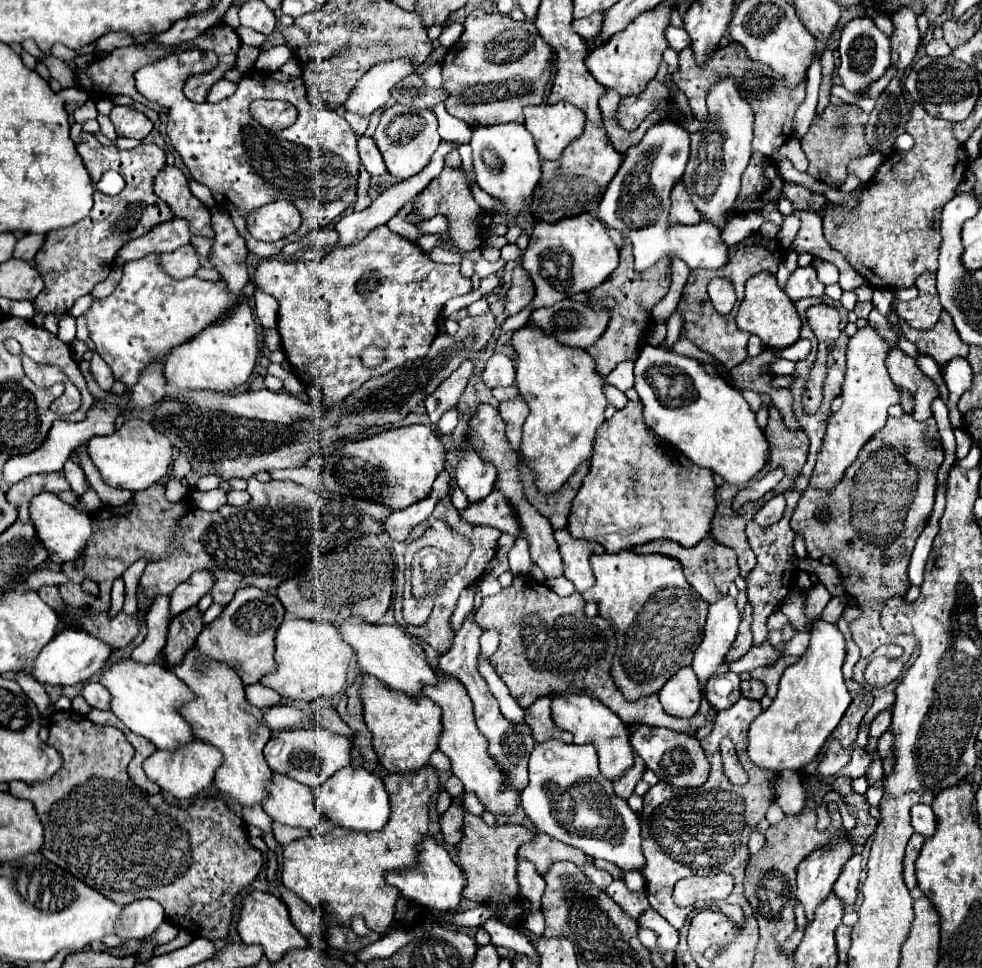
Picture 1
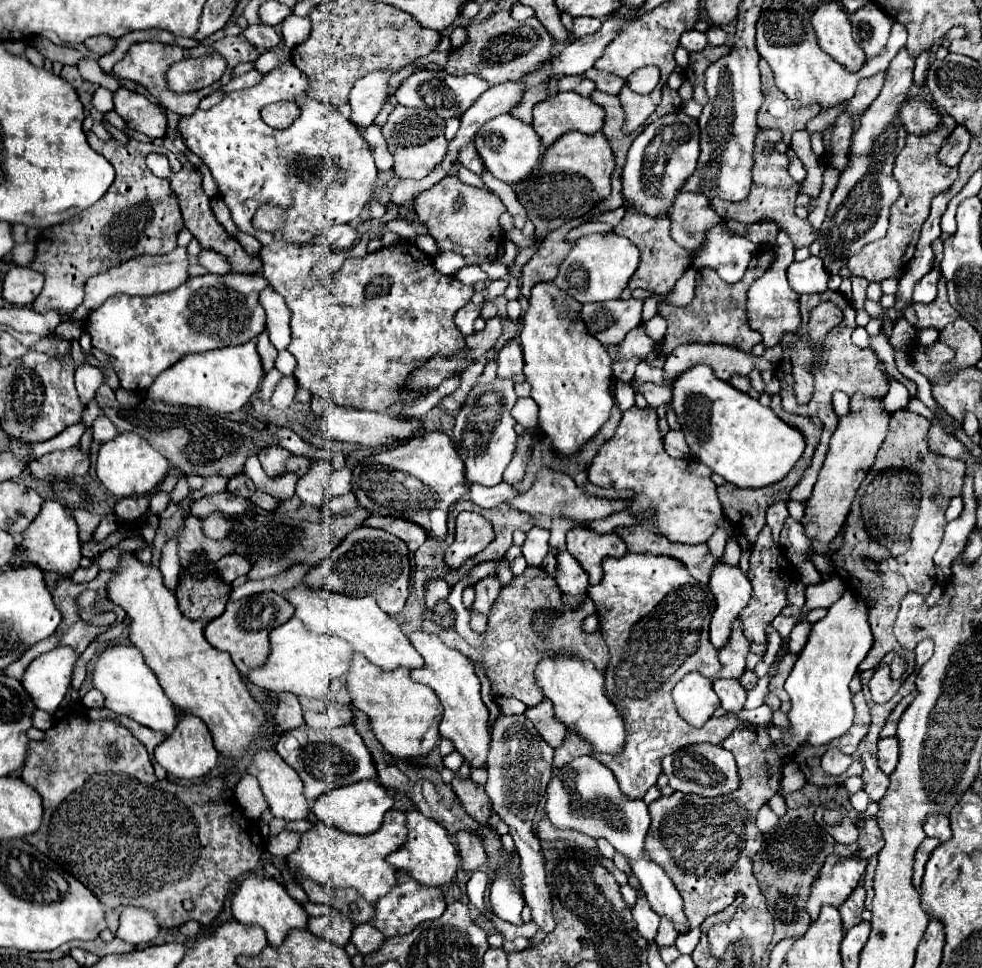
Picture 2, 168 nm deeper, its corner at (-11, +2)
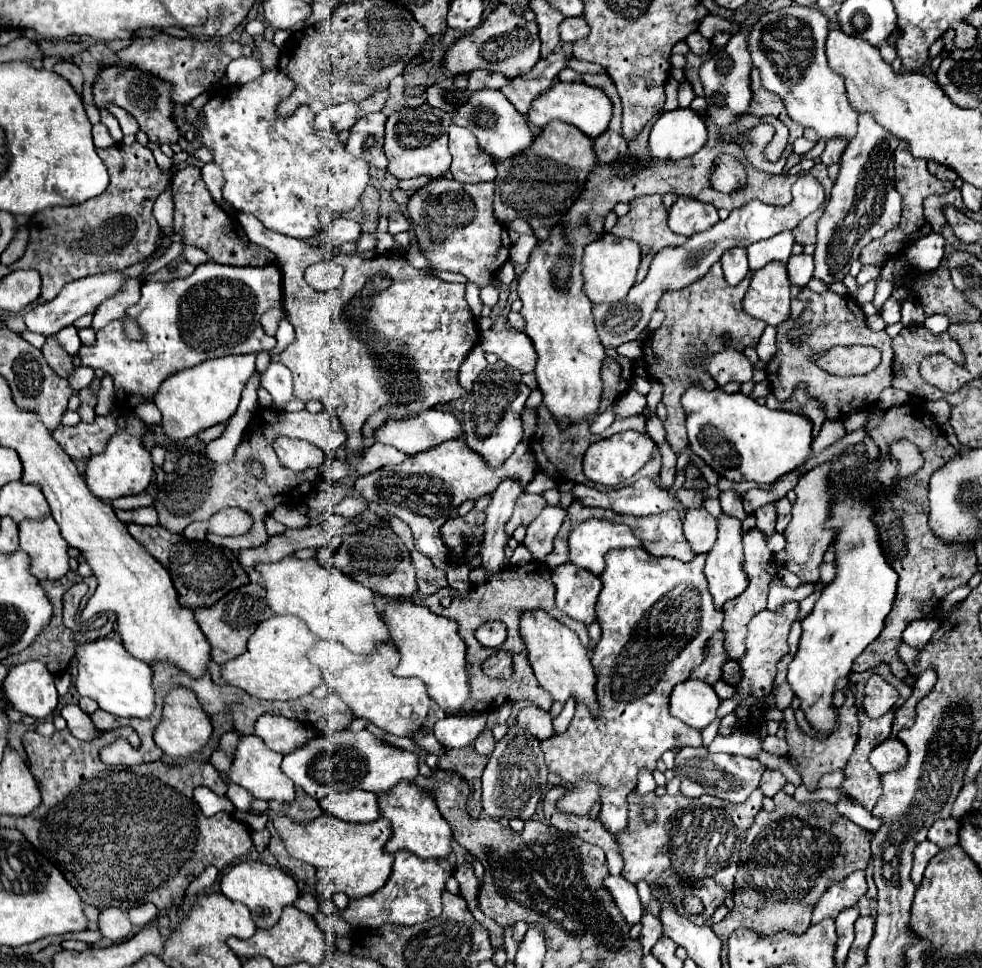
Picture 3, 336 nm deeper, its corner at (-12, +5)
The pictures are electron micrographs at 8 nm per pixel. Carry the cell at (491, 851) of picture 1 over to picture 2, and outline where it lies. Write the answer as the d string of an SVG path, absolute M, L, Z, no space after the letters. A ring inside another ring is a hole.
M455 771L455 777L451 781L453 791L463 803L463 809L481 825L487 825L487 819L491 817L491 801L483 789L483 785L477 785L471 777L463 777L459 771Z

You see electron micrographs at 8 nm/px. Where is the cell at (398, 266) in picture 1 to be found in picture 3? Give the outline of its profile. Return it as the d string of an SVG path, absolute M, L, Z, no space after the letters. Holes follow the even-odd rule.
M238 214L238 222L242 224L250 242L274 252L282 272L282 304L288 322L296 330L296 340L280 354L280 362L294 374L294 396L304 402L320 400L324 402L326 410L334 410L348 434L348 450L358 452L374 444L374 440L362 438L362 426L370 414L382 408L388 410L388 418L402 418L406 414L418 414L434 408L436 404L446 404L466 396L458 384L458 368L468 352L478 344L480 330L464 298L464 284L442 282L424 270L416 270L398 252L378 254L374 258L338 254L334 260L346 270L340 288L332 292L318 292L304 282L304 270L306 266L324 260L322 246L266 230L262 222L250 214ZM368 336L380 338L386 342L386 346L368 346Z

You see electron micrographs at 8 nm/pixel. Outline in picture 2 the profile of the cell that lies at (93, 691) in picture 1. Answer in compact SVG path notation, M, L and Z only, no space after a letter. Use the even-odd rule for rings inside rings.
M91 689L91 691L87 691L87 693L81 697L81 705L83 705L85 709L99 709L99 707L103 707L103 697L101 697L101 693L97 693L95 689Z

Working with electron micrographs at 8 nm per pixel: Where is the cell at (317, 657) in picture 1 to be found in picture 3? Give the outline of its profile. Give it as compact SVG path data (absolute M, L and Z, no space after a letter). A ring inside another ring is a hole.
M272 616L270 620L262 622L250 636L246 652L222 666L222 676L228 684L238 686L262 700L300 698L318 688L318 684L322 682L318 666L314 666L306 658L314 642L318 642L318 636L310 634L310 630L306 630L306 624L300 618Z

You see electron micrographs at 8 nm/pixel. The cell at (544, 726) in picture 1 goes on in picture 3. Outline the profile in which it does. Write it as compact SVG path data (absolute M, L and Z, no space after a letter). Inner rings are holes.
M534 704L524 706L518 712L518 724L528 728L538 740L548 740L554 736L554 724L552 724L552 714L548 710L542 710Z

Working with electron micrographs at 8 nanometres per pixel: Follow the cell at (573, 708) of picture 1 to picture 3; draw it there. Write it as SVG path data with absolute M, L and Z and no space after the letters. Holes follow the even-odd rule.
M532 610L522 614L520 634L526 642L528 660L540 688L546 690L554 702L566 704L570 698L574 698L576 704L586 704L586 708L596 716L600 712L596 698L596 674L590 664L588 650L580 644L578 636L570 628L554 620L550 614L544 614L544 610Z

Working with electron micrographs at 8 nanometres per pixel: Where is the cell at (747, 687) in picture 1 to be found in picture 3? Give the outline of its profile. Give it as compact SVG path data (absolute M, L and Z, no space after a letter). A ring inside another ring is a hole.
M728 660L726 666L724 666L724 676L722 676L722 680L726 680L726 682L732 684L732 686L738 686L740 680L742 680L742 668L740 668L740 662Z

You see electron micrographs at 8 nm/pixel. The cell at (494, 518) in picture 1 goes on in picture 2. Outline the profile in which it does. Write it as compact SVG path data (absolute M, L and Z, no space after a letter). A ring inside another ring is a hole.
M543 467L537 475L537 481L533 483L533 487L515 497L509 505L533 515L535 519L535 525L543 527L543 529L549 529L551 527L551 519L555 515L563 515L563 517L569 517L569 519L577 519L577 521L593 521L593 519L605 519L613 513L619 513L623 511L629 503L623 501L623 499L601 499L601 497L593 497L593 495L587 495L583 489L579 489L575 485L575 481L565 475L565 473L559 473L559 471L553 471L549 467Z

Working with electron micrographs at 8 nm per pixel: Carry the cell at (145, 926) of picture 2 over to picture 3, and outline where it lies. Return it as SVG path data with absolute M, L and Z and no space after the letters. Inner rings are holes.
M106 908L100 914L100 932L104 938L110 940L124 940L130 936L132 932L132 922L126 916L126 912L118 910L118 908Z

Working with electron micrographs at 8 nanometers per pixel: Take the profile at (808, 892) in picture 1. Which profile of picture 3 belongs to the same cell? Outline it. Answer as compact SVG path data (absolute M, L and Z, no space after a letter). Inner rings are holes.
M862 870L848 874L840 882L832 882L812 910L812 924L818 924L828 916L836 918L840 910L854 906L864 894L866 894L866 880Z

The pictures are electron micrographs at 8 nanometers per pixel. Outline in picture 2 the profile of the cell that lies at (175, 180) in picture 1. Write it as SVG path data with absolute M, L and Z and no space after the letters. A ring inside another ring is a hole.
M181 169L179 173L173 173L171 177L171 191L173 195L177 197L179 201L179 209L181 209L181 215L183 215L183 221L185 221L185 227L191 231L191 235L199 241L199 245L203 249L209 249L209 251L215 251L215 253L221 253L231 269L235 273L261 273L261 257L259 255L249 255L239 243L237 239L229 237L227 231L217 223L213 211L211 211L211 205L209 205L209 197L203 193L201 189L201 173L197 169Z

